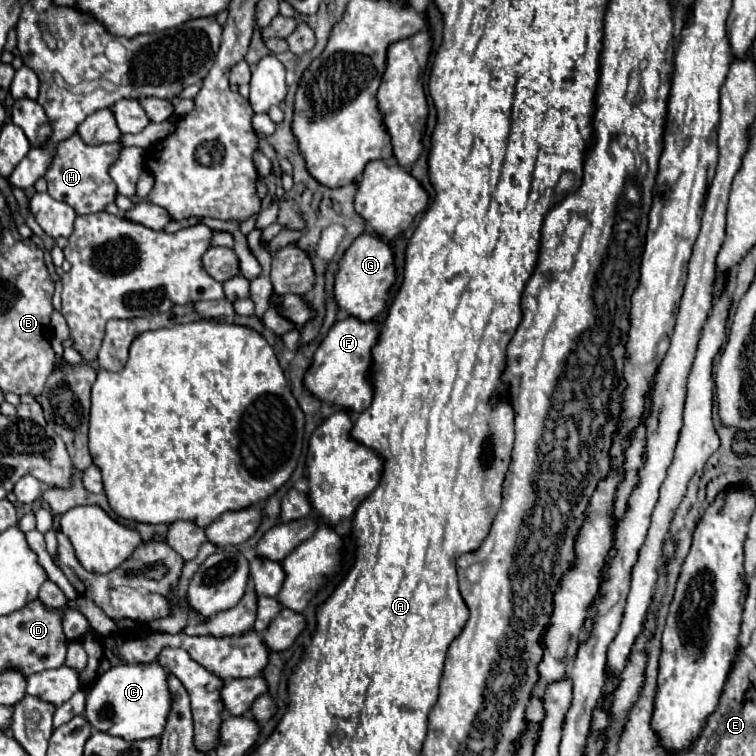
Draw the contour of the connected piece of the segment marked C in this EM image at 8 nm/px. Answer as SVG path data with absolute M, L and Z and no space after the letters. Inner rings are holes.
M157 662L151 664L117 664L109 668L87 692L87 704L85 704L85 718L95 730L101 730L105 734L123 738L123 740L145 740L145 738L159 738L161 730L165 728L165 718L169 714L169 688L167 688L167 674L157 666Z

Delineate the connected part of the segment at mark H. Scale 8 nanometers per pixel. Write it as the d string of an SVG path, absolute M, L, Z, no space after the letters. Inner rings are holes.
M73 134L71 138L57 146L53 166L45 174L45 180L49 184L49 196L61 202L69 202L69 206L73 206L77 214L101 212L109 202L115 200L117 194L117 186L113 186L113 180L109 178L109 166L117 160L119 152L121 152L119 142L89 146L77 134Z

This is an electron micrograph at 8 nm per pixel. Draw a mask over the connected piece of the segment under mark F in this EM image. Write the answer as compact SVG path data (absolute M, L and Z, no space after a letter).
M345 318L341 322L335 322L313 354L313 362L303 376L305 388L317 400L341 406L353 416L369 408L373 400L373 388L367 380L367 370L371 362L369 350L375 346L377 338L379 326L375 322L357 322L357 318Z

